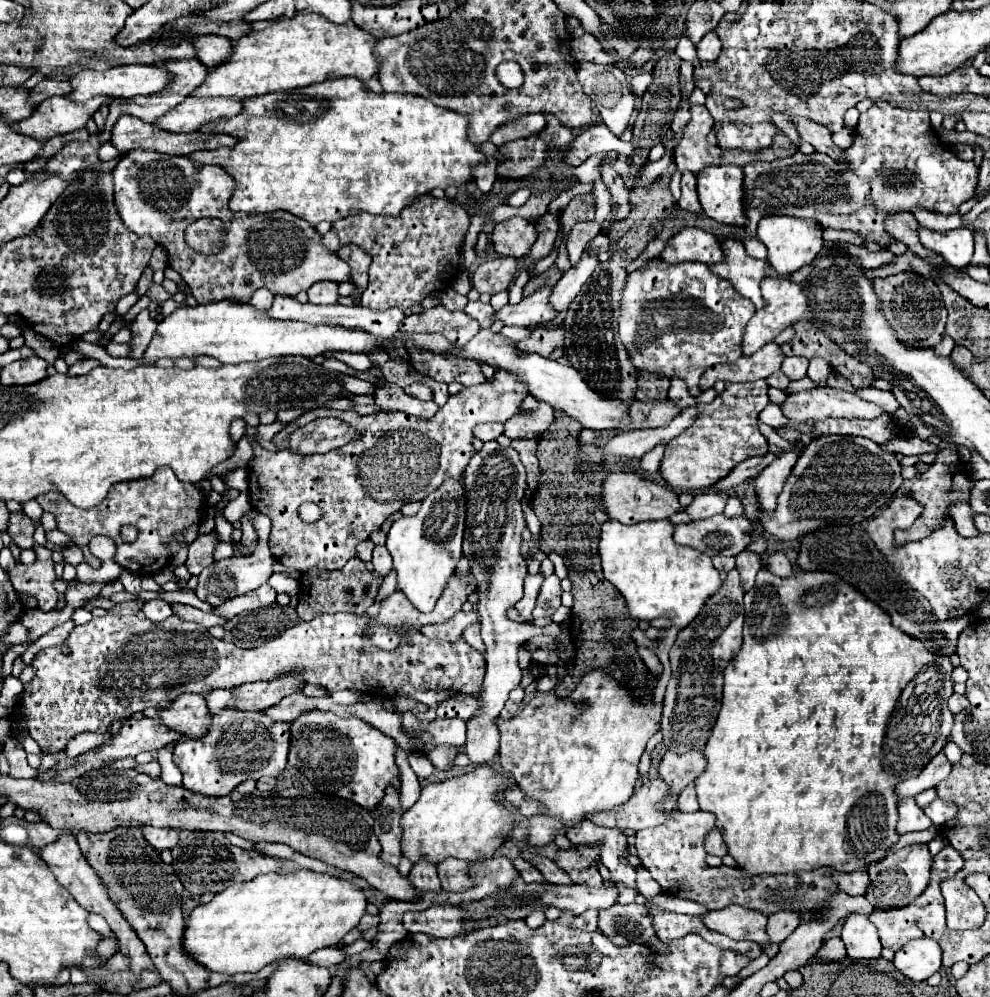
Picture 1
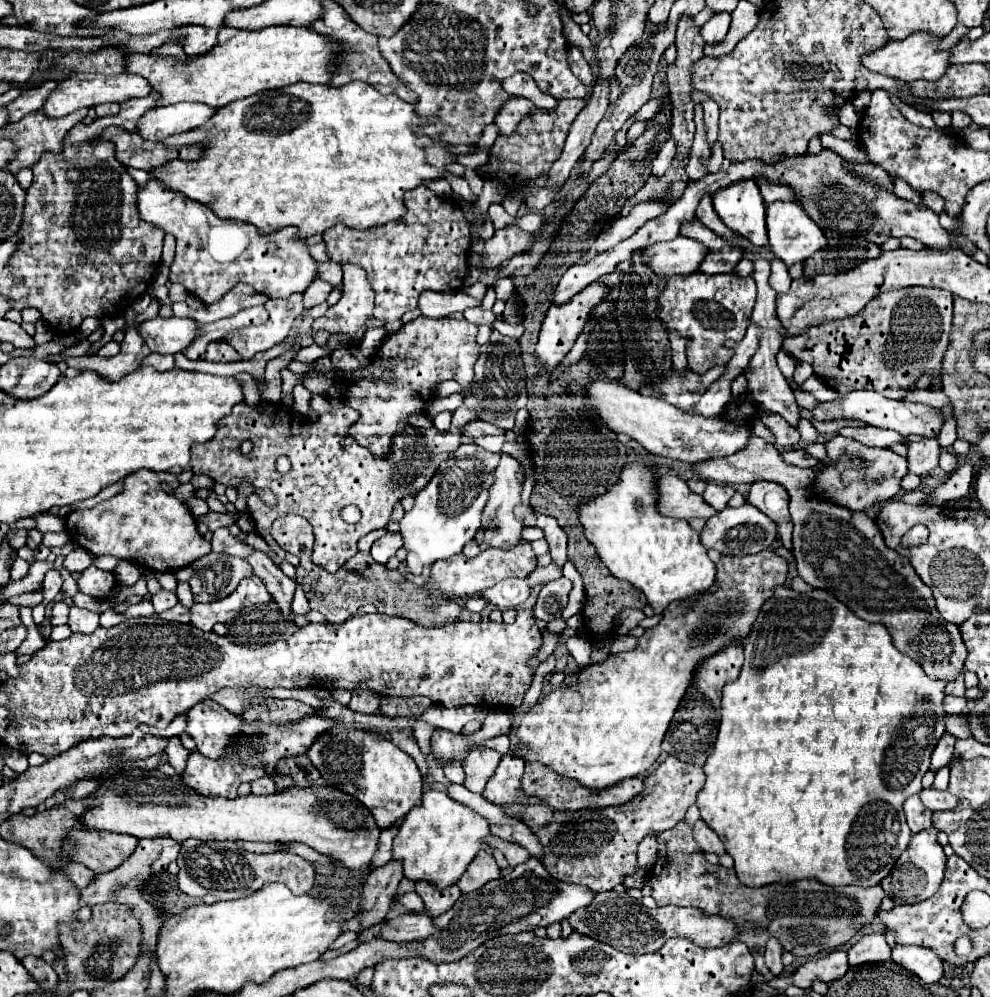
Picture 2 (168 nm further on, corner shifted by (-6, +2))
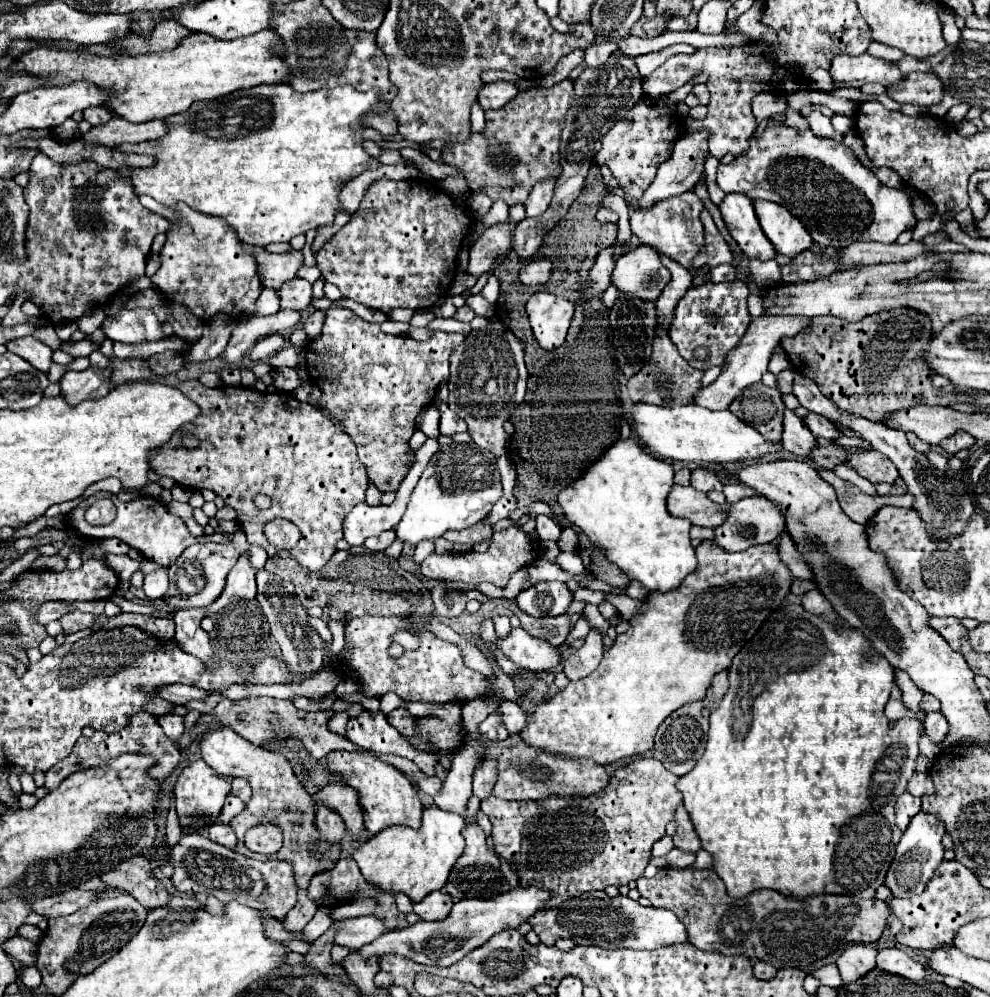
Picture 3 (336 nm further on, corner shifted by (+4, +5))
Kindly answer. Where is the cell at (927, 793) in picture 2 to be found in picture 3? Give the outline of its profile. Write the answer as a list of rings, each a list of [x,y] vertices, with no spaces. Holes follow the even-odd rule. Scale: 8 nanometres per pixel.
[[[914,772],[914,776],[908,780],[906,790],[912,796],[926,796],[926,794],[934,794],[934,784],[930,774],[922,774],[922,772]]]

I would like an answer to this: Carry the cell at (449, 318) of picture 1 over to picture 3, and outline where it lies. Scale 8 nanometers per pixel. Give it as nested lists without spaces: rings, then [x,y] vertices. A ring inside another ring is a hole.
[[[326,310],[322,334],[308,344],[308,350],[316,356],[308,356],[312,358],[312,362],[306,362],[310,380],[314,380],[322,390],[316,408],[320,408],[326,416],[338,420],[344,432],[354,440],[354,444],[358,446],[358,458],[366,466],[370,480],[376,484],[380,492],[396,492],[400,482],[408,474],[408,468],[414,462],[414,458],[408,456],[408,440],[416,430],[416,416],[424,406],[432,402],[440,382],[448,380],[450,352],[462,342],[464,334],[448,332],[434,332],[432,338],[426,342],[418,342],[410,336],[392,336],[384,334],[378,324],[370,324],[358,318],[352,310]]]

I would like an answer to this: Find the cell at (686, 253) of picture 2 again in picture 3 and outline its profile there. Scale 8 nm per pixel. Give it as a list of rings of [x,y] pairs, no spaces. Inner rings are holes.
[[[640,246],[618,258],[610,282],[620,294],[656,302],[670,282],[670,272],[662,266],[660,256],[650,246]]]

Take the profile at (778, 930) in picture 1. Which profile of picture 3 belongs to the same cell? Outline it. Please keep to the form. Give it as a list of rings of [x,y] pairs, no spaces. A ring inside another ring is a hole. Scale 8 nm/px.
[[[754,962],[754,976],[758,978],[758,980],[772,980],[774,976],[776,976],[776,968],[774,966],[770,966],[770,964],[764,964],[764,962]]]

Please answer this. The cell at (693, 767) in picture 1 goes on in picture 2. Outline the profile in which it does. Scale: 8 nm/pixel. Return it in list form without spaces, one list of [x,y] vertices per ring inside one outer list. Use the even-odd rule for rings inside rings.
[[[666,757],[654,773],[646,777],[646,787],[640,797],[622,807],[582,809],[582,811],[552,811],[552,807],[538,805],[504,805],[506,815],[522,817],[522,821],[536,833],[544,847],[544,867],[550,875],[564,883],[586,885],[596,893],[612,891],[622,883],[622,877],[636,871],[636,847],[652,833],[672,829],[684,819],[686,809],[696,803],[698,791],[704,787],[706,773],[700,765]]]

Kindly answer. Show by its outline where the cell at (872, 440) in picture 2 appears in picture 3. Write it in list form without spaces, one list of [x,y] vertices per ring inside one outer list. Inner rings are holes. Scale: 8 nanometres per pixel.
[[[810,412],[808,416],[804,416],[804,424],[808,426],[808,430],[816,438],[822,438],[822,440],[830,440],[832,442],[832,440],[836,440],[836,438],[842,436],[840,430],[836,430],[834,424],[828,418],[824,418],[820,414],[814,414],[814,412]]]

